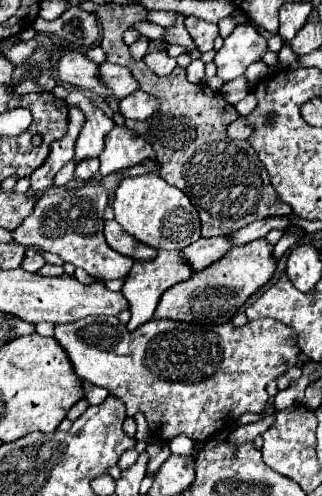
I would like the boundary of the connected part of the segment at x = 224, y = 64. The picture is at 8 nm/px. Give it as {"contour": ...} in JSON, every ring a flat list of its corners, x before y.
{"contour":[[238,25,224,39,222,49,214,57,218,77,222,77,228,83,244,75,248,65,260,61,266,51,268,51,266,39,252,25]]}

